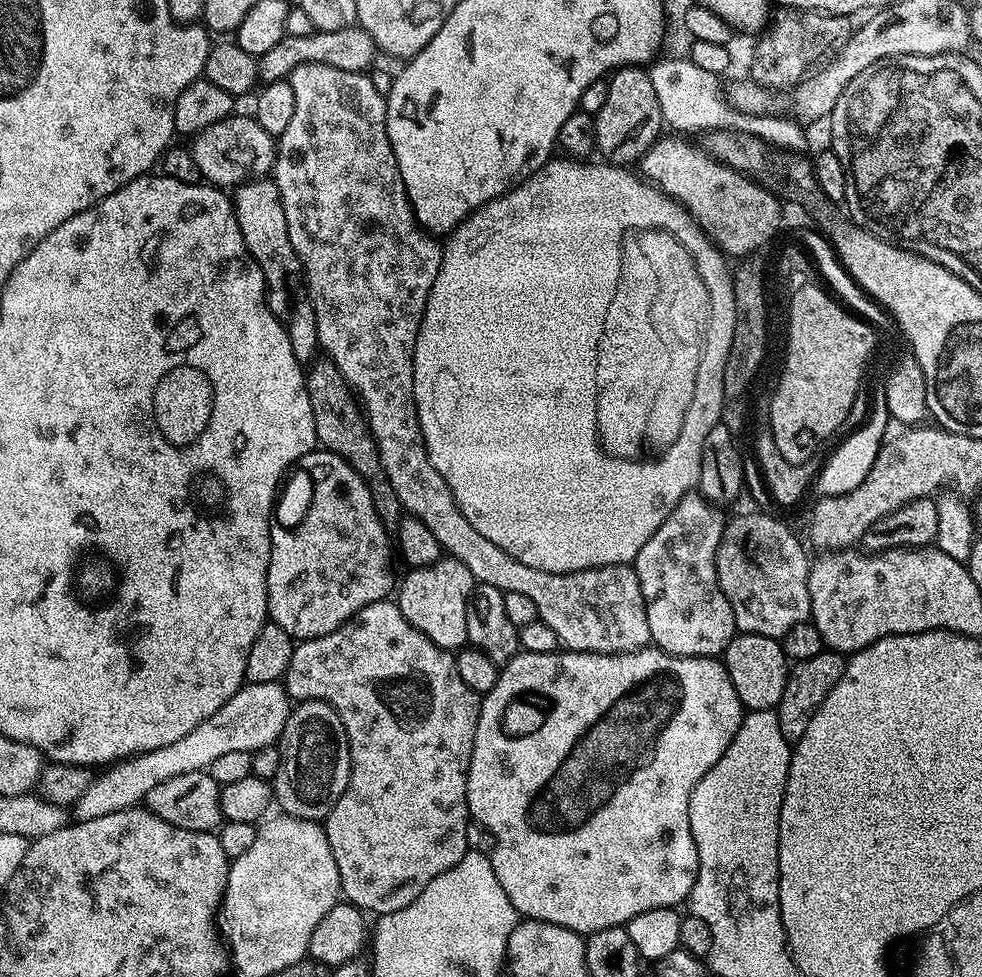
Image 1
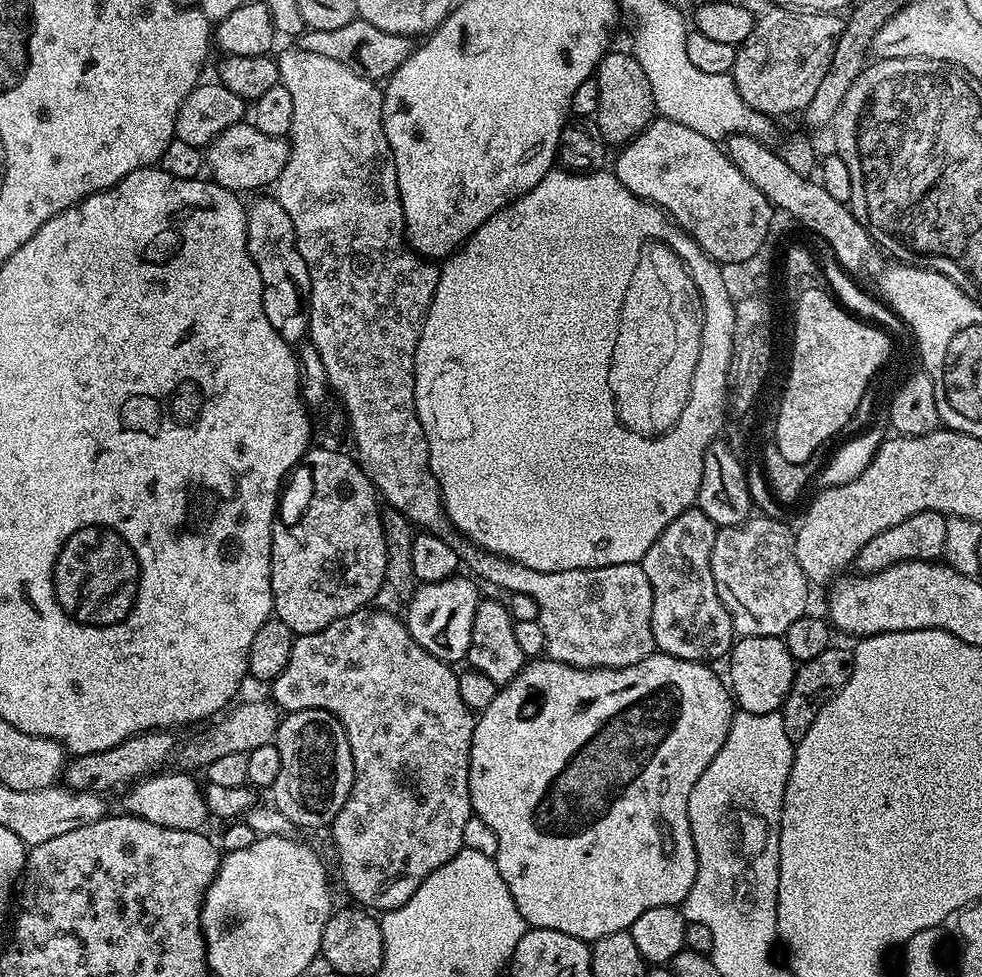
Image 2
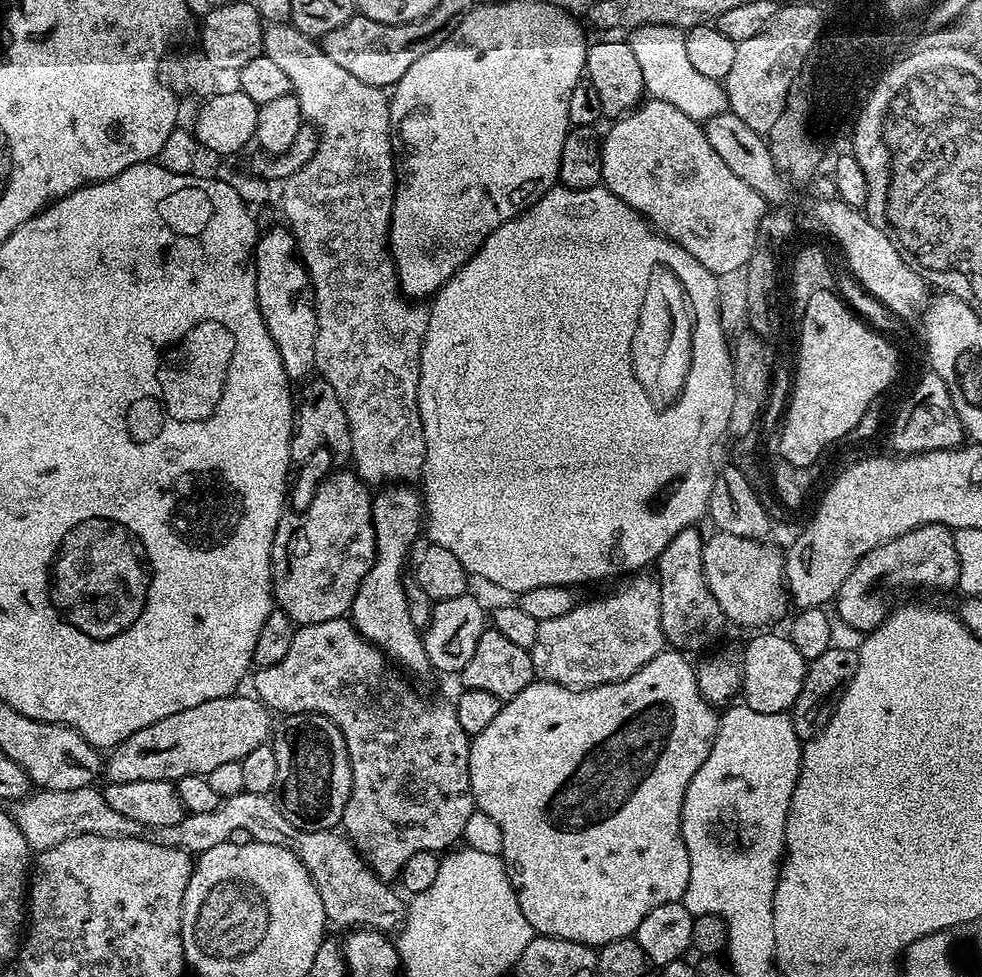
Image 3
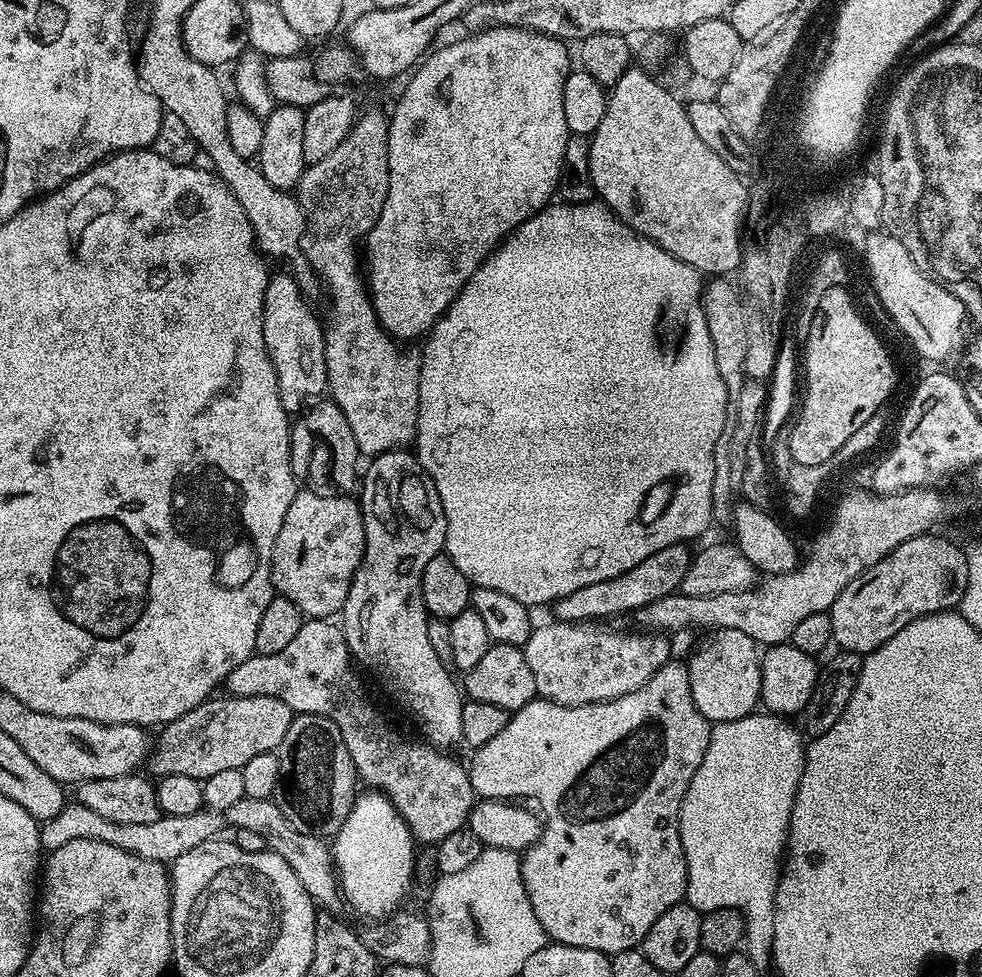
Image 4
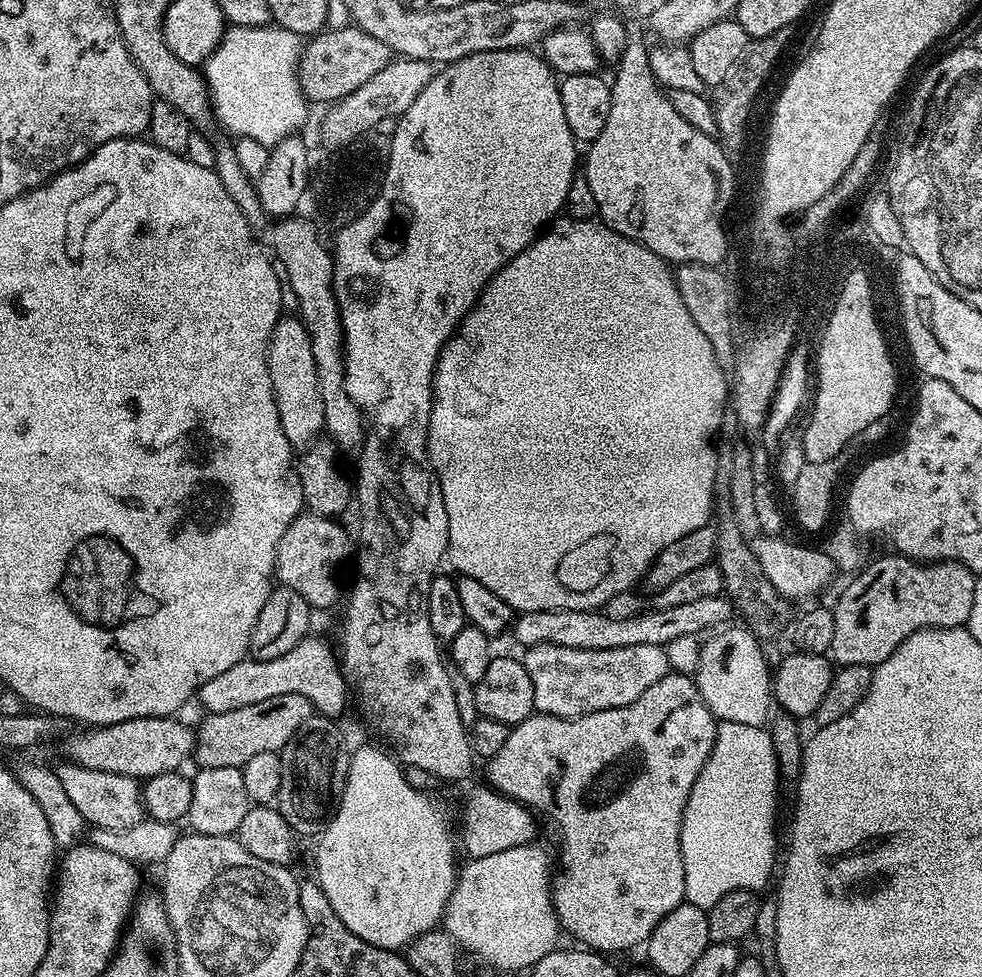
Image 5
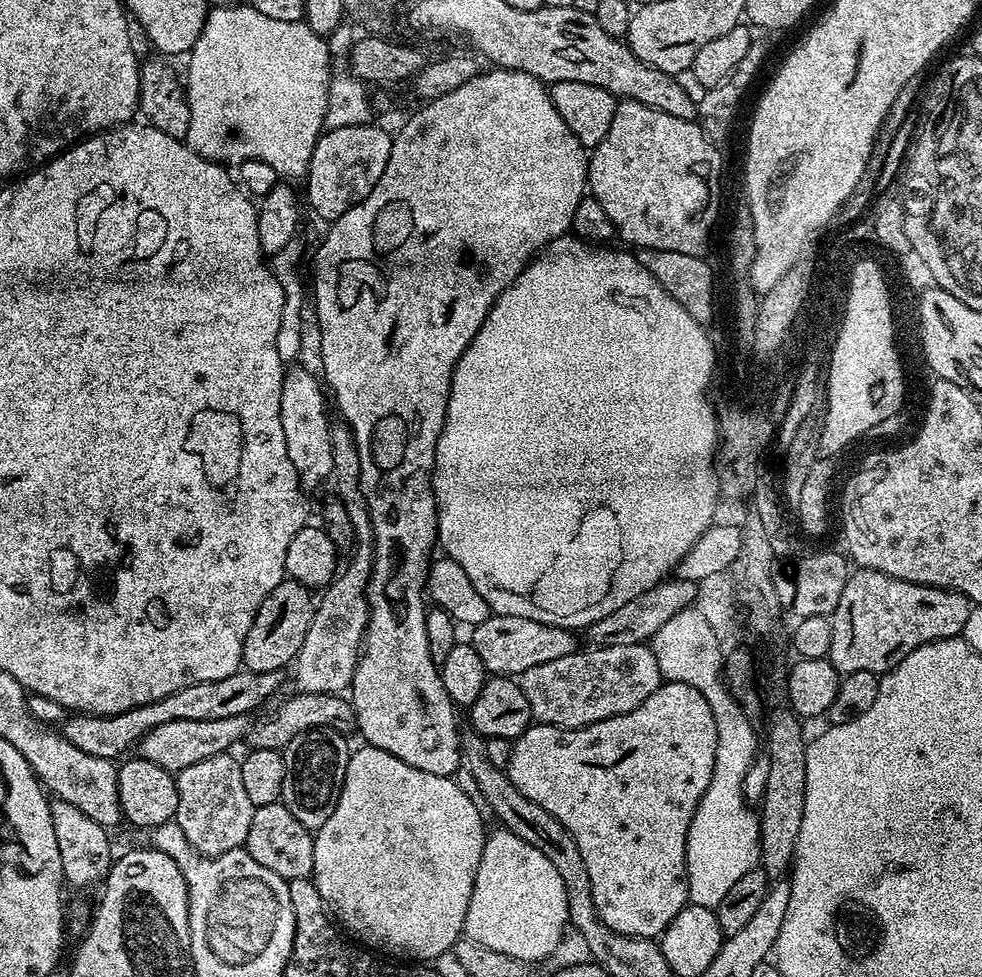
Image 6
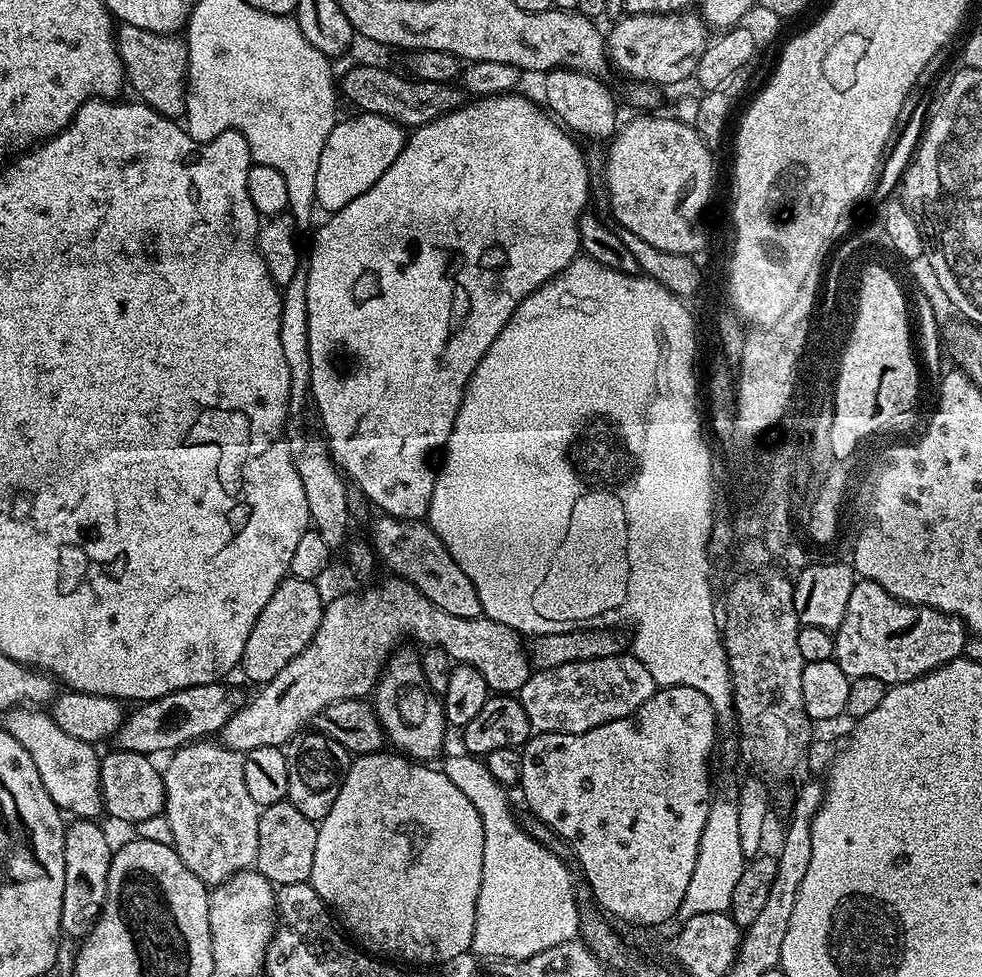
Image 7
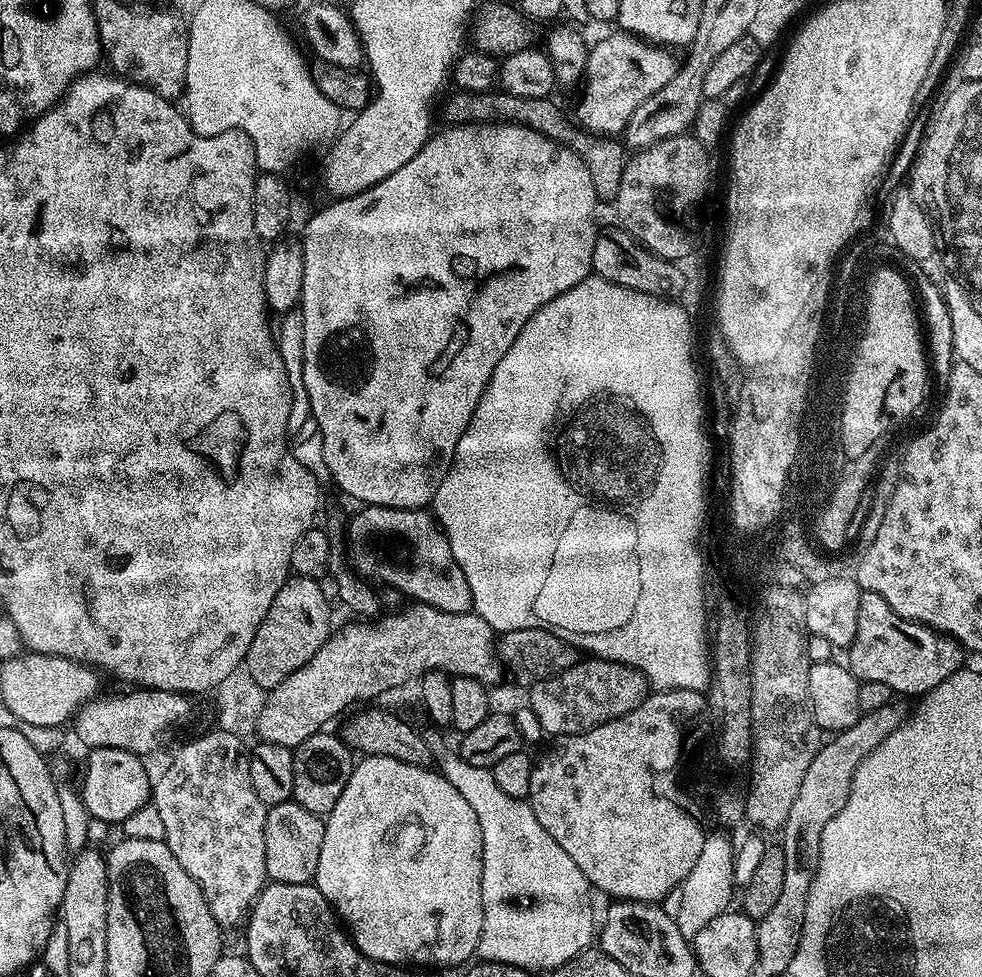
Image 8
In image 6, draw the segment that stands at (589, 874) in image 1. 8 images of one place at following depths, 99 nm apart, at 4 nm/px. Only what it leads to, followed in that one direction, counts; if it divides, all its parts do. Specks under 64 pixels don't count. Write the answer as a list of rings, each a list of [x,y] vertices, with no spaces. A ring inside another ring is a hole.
[[[671,682],[661,683],[658,690],[654,690],[654,694],[650,694],[650,698],[646,698],[646,702],[642,702],[642,706],[634,706],[634,710],[630,710],[626,714],[618,714],[614,718],[606,718],[594,722],[590,726],[582,726],[581,728],[555,728],[549,724],[533,723],[523,734],[517,736],[513,746],[512,753],[510,754],[510,762],[506,769],[507,776],[526,796],[534,802],[542,806],[543,809],[548,810],[570,832],[574,838],[574,842],[578,844],[578,848],[582,852],[582,859],[586,864],[586,868],[590,874],[590,886],[593,887],[593,900],[596,907],[597,914],[600,916],[603,923],[606,924],[612,931],[616,931],[620,935],[643,937],[643,938],[656,938],[660,933],[666,930],[666,926],[670,926],[670,922],[677,916],[684,905],[689,903],[688,899],[688,871],[686,870],[686,838],[690,830],[690,822],[694,818],[694,810],[698,806],[698,802],[702,798],[702,794],[706,794],[706,786],[710,786],[710,774],[714,774],[714,754],[718,750],[718,730],[714,722],[714,714],[710,710],[710,702],[706,698],[702,698],[702,694],[698,690],[694,690],[694,686],[686,686],[685,684],[673,684]]]

